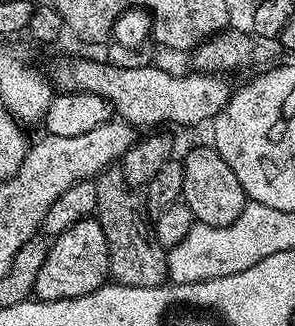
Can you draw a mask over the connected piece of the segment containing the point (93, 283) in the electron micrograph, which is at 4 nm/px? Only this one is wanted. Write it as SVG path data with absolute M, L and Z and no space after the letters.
M91 216L52 238L47 259L43 259L43 268L35 279L33 297L38 301L75 299L94 293L109 280L107 235L103 235L103 227L97 222L96 216Z

